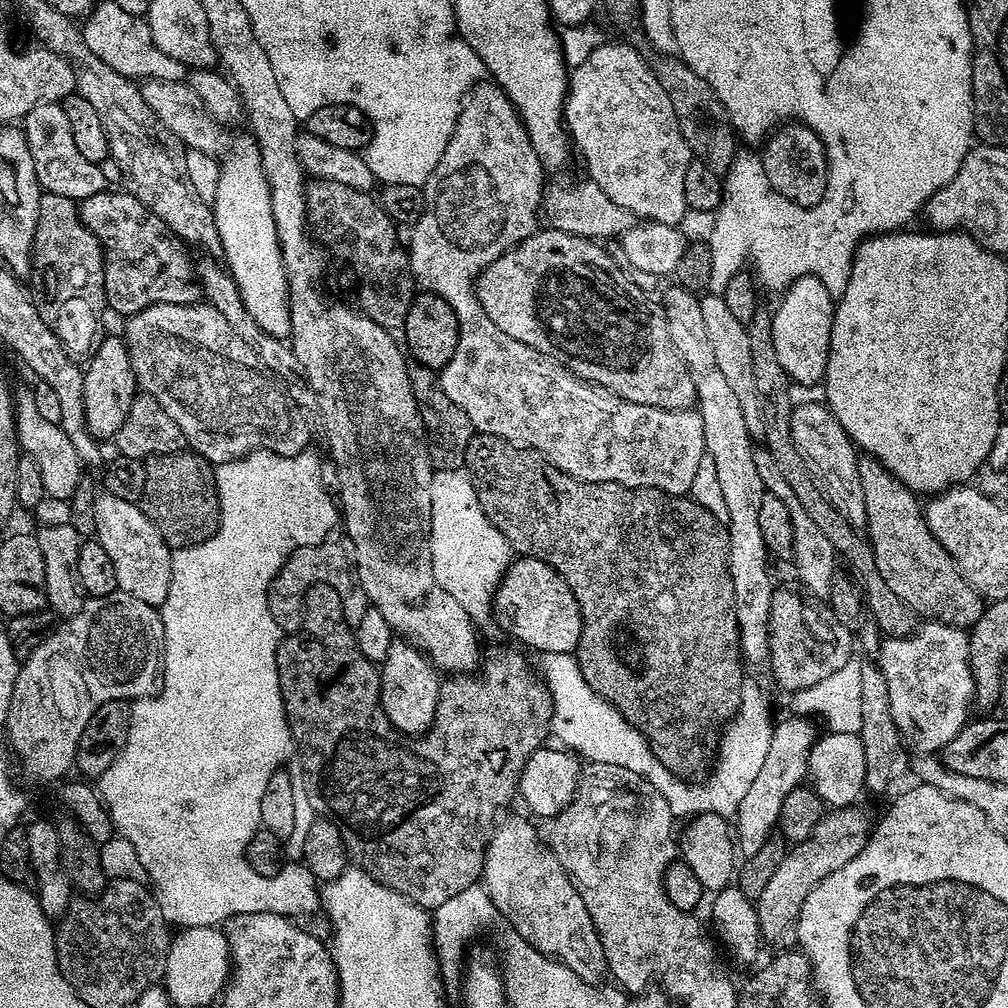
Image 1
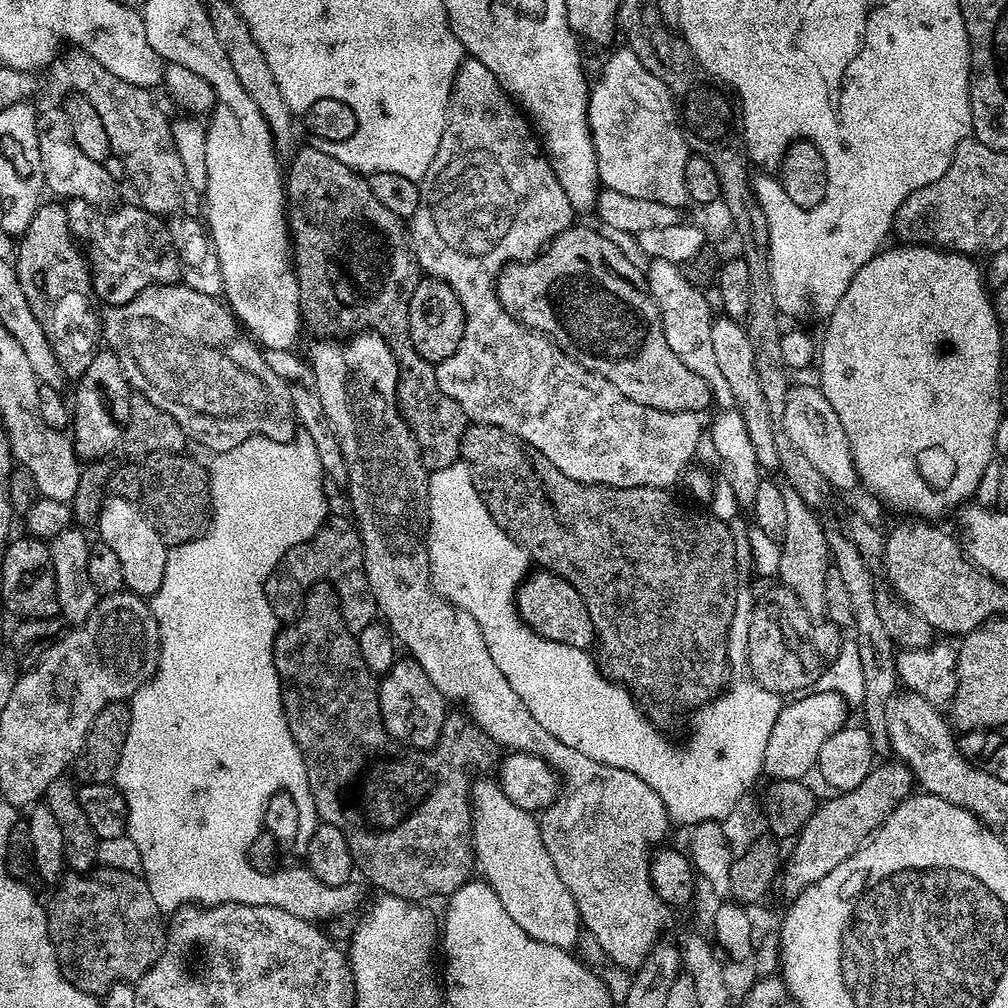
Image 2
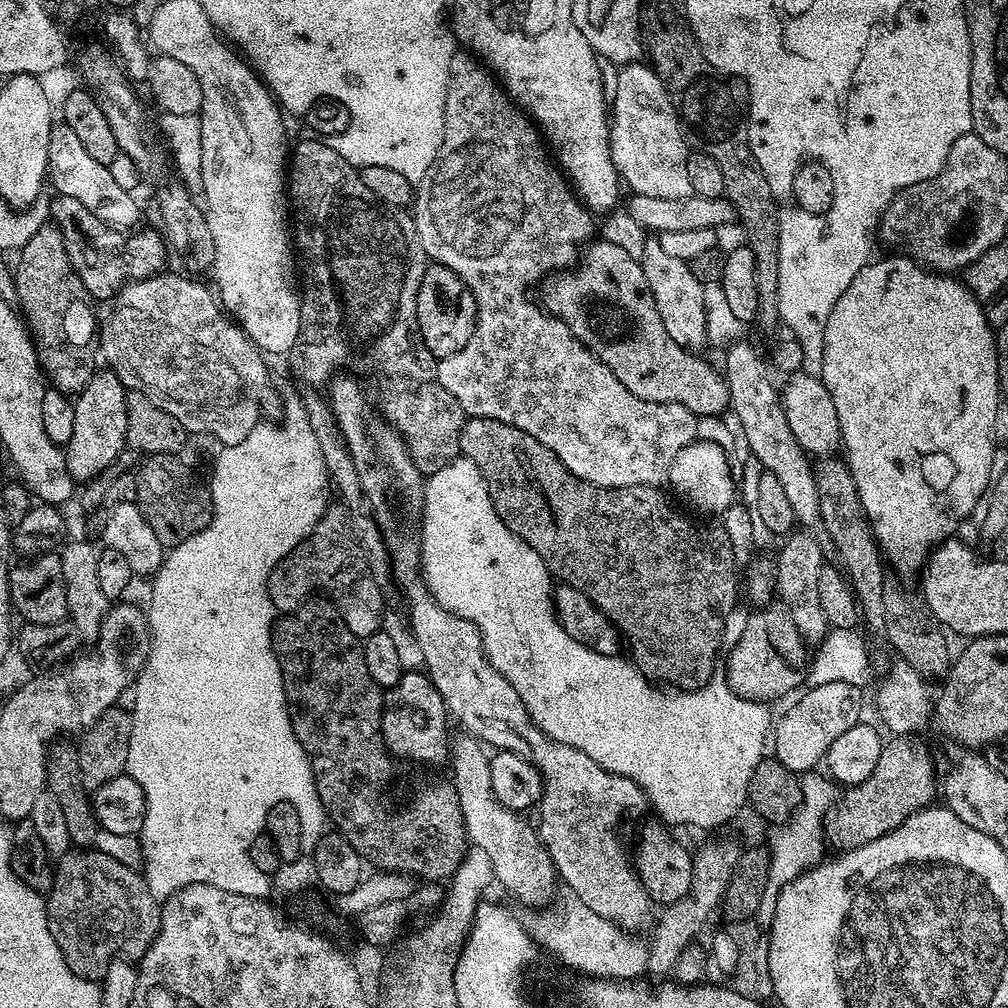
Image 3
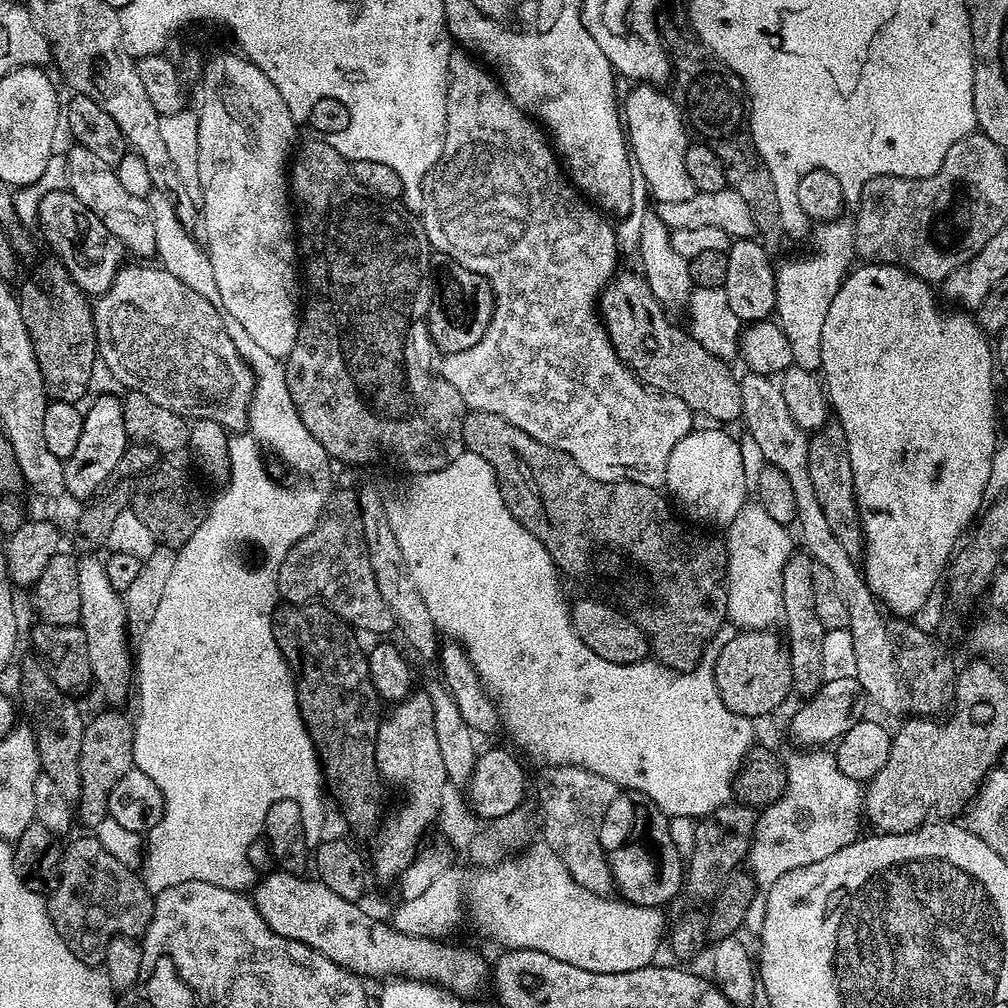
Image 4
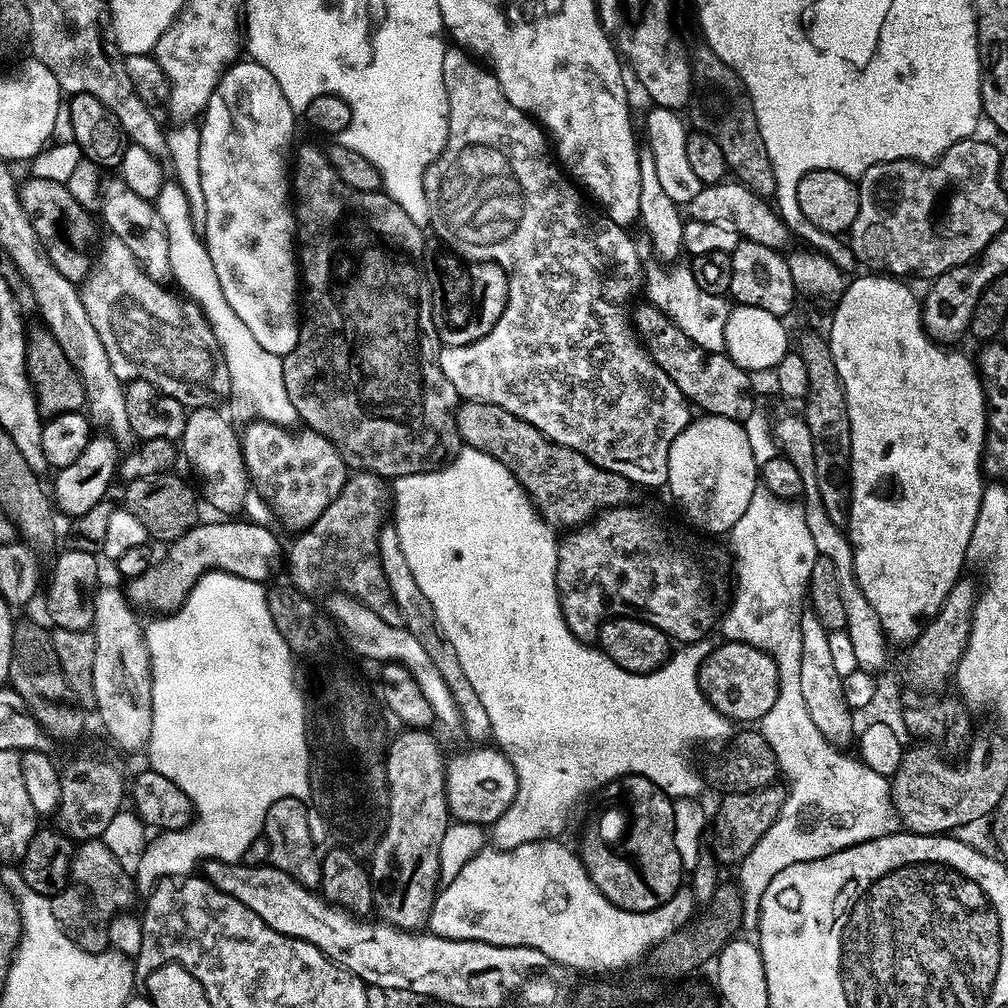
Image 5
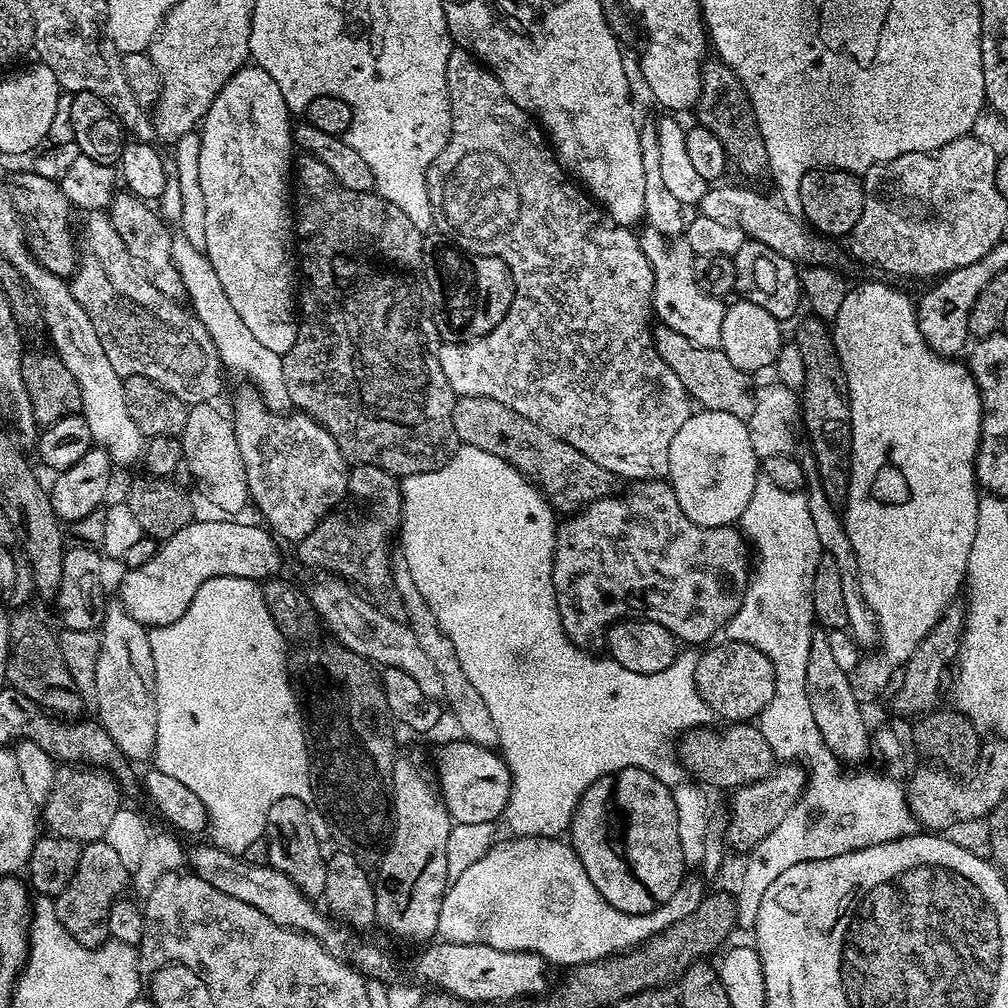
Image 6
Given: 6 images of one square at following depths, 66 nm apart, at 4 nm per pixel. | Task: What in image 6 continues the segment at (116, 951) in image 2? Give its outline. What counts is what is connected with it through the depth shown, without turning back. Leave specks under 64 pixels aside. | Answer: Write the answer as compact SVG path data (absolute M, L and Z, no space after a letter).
M92 842L81 851L78 866L59 896L54 900L57 922L73 938L87 948L99 948L109 939L108 915L116 901L125 895L124 887L130 884L130 873L122 866L121 859L105 842Z

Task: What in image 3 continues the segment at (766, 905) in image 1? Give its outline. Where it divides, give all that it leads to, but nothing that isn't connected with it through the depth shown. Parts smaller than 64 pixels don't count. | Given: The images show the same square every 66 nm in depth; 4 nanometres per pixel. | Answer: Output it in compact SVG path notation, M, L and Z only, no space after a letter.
M892 738L883 745L881 757L878 758L878 764L874 767L874 772L870 774L864 782L849 787L835 801L835 805L830 815L824 823L824 834L829 845L832 844L836 850L847 850L849 848L857 848L866 842L870 842L874 838L882 838L882 834L886 834L890 830L894 830L903 822L910 814L914 814L918 810L929 807L933 803L932 800L938 796L938 772L932 769L932 760L919 748L913 741L908 738Z

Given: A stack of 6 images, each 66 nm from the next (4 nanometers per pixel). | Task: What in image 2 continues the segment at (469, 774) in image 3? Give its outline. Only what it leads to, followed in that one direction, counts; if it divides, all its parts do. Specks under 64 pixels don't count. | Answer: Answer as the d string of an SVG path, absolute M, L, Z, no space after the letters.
M473 779L472 851L478 872L491 886L510 917L538 942L575 949L580 940L582 921L574 894L558 878L558 870L542 842L537 817L510 801L495 779Z

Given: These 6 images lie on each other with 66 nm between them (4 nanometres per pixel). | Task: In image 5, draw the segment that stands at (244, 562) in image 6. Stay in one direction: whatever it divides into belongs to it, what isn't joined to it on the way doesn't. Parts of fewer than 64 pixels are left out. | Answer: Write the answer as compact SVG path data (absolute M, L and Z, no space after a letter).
M232 520L226 524L197 523L195 528L182 538L171 541L168 557L160 565L150 566L146 574L131 581L126 588L127 595L137 605L145 604L148 608L157 608L157 613L168 614L177 607L195 584L195 579L209 568L220 572L229 572L238 578L253 580L259 584L268 582L272 572L281 571L282 544L276 541L274 533L260 524L246 524Z

